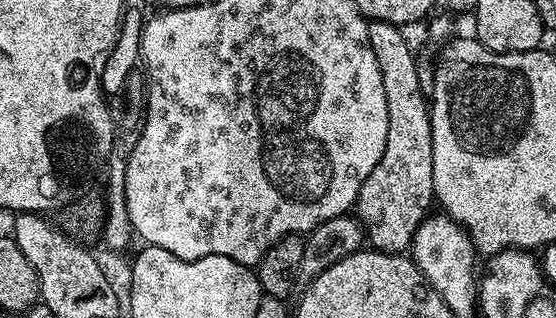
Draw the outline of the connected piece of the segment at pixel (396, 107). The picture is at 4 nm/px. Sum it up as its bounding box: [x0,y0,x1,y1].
[356,21,436,254]

